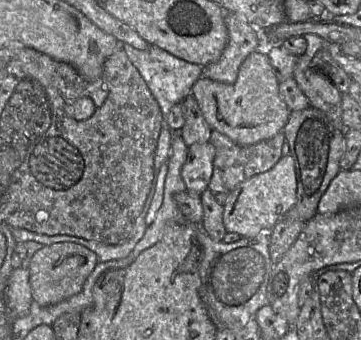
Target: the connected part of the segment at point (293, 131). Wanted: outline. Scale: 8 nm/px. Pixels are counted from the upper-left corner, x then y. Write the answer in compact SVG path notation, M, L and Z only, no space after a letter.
M312 106L290 112L283 133L289 142L290 155L295 162L297 202L285 214L286 220L308 222L318 213L320 198L341 170L340 160L345 152L345 130L345 128L335 127L324 112Z

